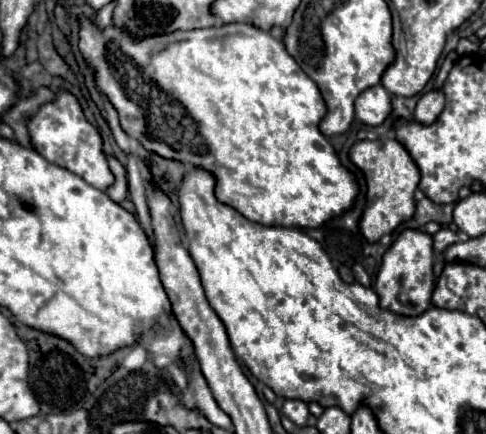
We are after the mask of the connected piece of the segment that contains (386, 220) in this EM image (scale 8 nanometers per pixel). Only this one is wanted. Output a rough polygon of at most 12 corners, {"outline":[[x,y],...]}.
{"outline":[[395,140],[349,150],[367,182],[359,232],[391,234],[415,212],[419,170]]}

